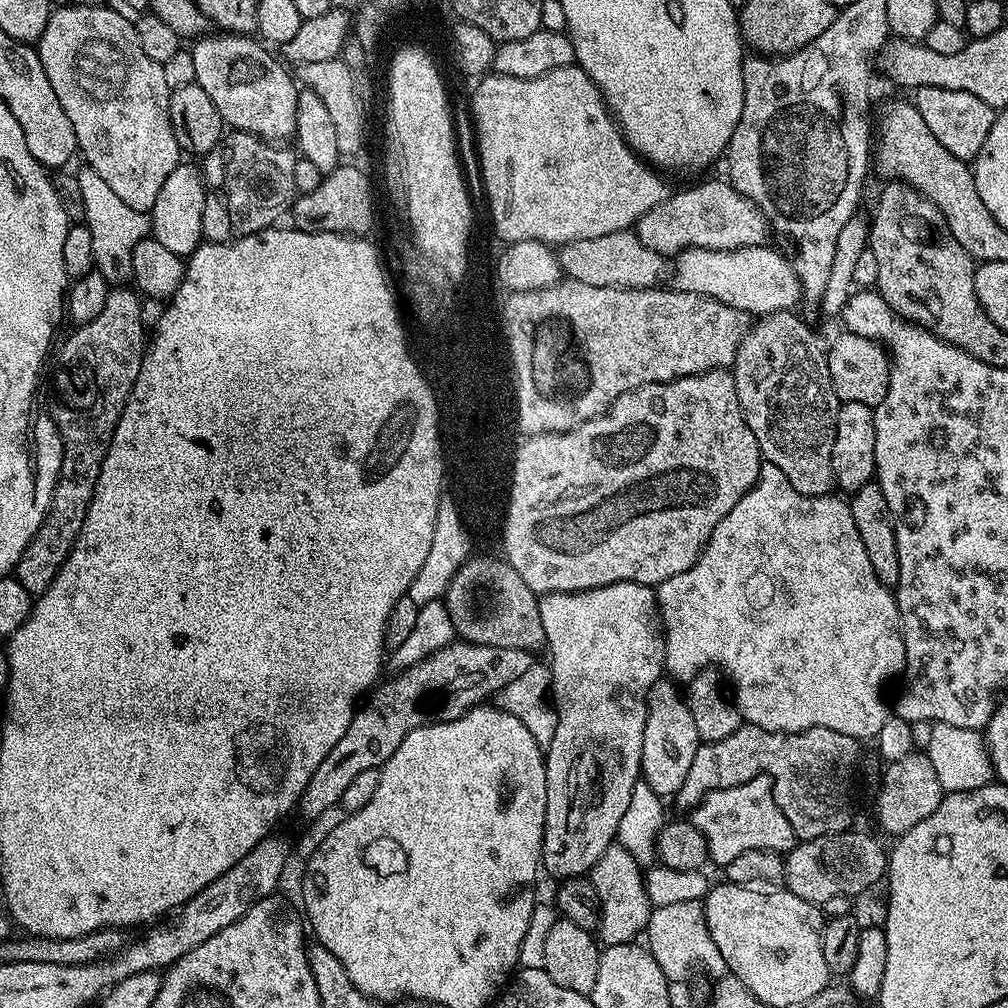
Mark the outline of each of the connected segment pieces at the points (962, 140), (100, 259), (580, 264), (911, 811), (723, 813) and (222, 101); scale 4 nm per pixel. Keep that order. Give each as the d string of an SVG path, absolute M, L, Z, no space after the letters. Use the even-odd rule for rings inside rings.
M922 86L915 89L914 103L918 114L926 122L930 134L954 154L954 158L965 162L975 161L976 155L986 142L986 134L990 134L990 126L994 126L997 109L991 108L982 98L974 98L966 90L942 90L938 86Z
M87 166L81 167L75 173L79 189L82 190L85 218L83 223L88 225L90 238L94 241L94 258L92 259L95 271L101 272L109 285L124 286L132 280L132 251L138 242L145 239L150 232L149 213L134 210L134 206L126 206L110 185L98 174L98 170Z
M635 231L602 234L602 238L582 238L578 242L559 245L560 269L570 280L586 286L607 288L655 288L666 276L666 260L650 246L642 246Z
M913 750L910 754L906 754L906 758L891 761L885 768L888 769L884 772L884 781L881 782L880 789L876 792L876 820L880 823L882 831L889 832L892 838L898 838L902 834L906 834L906 830L918 826L918 822L922 822L922 818L930 818L930 814L934 814L934 810L938 810L946 793L938 782L938 774L930 762L927 751Z
M756 776L745 784L719 788L706 794L704 799L691 809L691 822L698 830L702 830L702 838L706 838L706 846L708 847L708 859L713 865L716 863L717 866L723 866L734 862L734 858L738 858L738 854L742 854L746 850L770 850L787 854L788 851L796 847L798 841L794 834L794 826L790 826L790 822L786 822L786 814L782 814L782 810L778 810L776 799L770 791L771 787L772 780L769 776Z
M235 34L212 35L199 37L190 51L194 58L195 83L202 86L210 102L218 106L218 114L225 125L269 142L284 142L287 136L288 139L295 137L298 84L294 76L292 81L289 69L279 59L276 61L259 39Z

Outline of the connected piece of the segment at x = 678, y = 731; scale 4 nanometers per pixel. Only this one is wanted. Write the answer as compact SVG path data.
M661 678L648 692L646 734L642 734L642 762L640 775L654 794L661 798L675 797L676 791L686 782L686 773L694 762L694 754L702 743L690 715L688 701L676 693L677 685L671 679Z

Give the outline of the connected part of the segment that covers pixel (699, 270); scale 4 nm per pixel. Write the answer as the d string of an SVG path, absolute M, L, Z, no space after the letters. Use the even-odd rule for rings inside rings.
M759 244L758 246L750 246L749 248L739 248L738 250L706 250L705 248L687 248L681 252L677 252L674 257L674 263L676 265L671 265L670 268L670 280L672 280L677 289L681 292L693 292L699 296L705 296L706 298L714 298L718 302L722 302L726 306L734 306L738 310L747 312L749 314L767 314L769 312L787 312L789 310L795 309L795 304L798 305L801 303L802 297L800 294L800 283L796 277L796 272L792 268L792 264L788 261L788 257L784 255L783 252L777 250L772 246L765 246Z

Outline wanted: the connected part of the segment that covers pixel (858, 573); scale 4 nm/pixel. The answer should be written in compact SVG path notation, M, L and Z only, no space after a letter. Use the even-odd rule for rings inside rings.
M767 462L761 463L756 484L734 506L734 510L730 510L730 514L726 514L726 518L722 518L722 522L718 522L718 526L714 526L714 534L708 539L707 546L694 562L694 566L682 574L674 574L674 578L666 578L666 582L655 585L656 606L664 634L664 666L667 675L673 681L693 680L704 668L715 666L727 679L728 676L732 679L733 693L731 692L731 695L734 697L736 707L740 710L741 717L747 723L771 732L801 732L807 728L825 728L834 730L838 734L853 736L855 740L861 742L875 741L882 726L886 726L890 715L889 701L888 704L884 701L884 688L889 681L882 676L882 672L886 672L886 670L878 668L880 676L844 676L842 670L846 666L844 666L842 654L844 654L844 650L848 650L850 656L858 656L858 652L860 652L860 658L862 658L860 662L868 664L866 658L870 654L886 654L888 644L890 644L894 650L888 652L888 654L892 654L892 660L888 660L888 664L892 664L892 662L904 664L906 650L904 649L902 630L894 630L894 626L874 626L872 624L872 622L878 622L876 616L880 616L880 614L888 616L888 612L890 612L890 616L892 616L892 611L896 608L896 597L893 589L878 582L878 574L874 574L874 566L870 566L870 558L866 555L866 546L862 546L862 538L858 535L858 526L854 526L854 514L851 507L845 501L843 504L839 498L841 499L836 494L826 496L802 494L798 490L794 490L794 486L790 486L786 474L782 474L782 470L778 470L778 466ZM874 638L878 642L882 642L882 646L876 652L874 652L874 648L870 648L870 642Z

